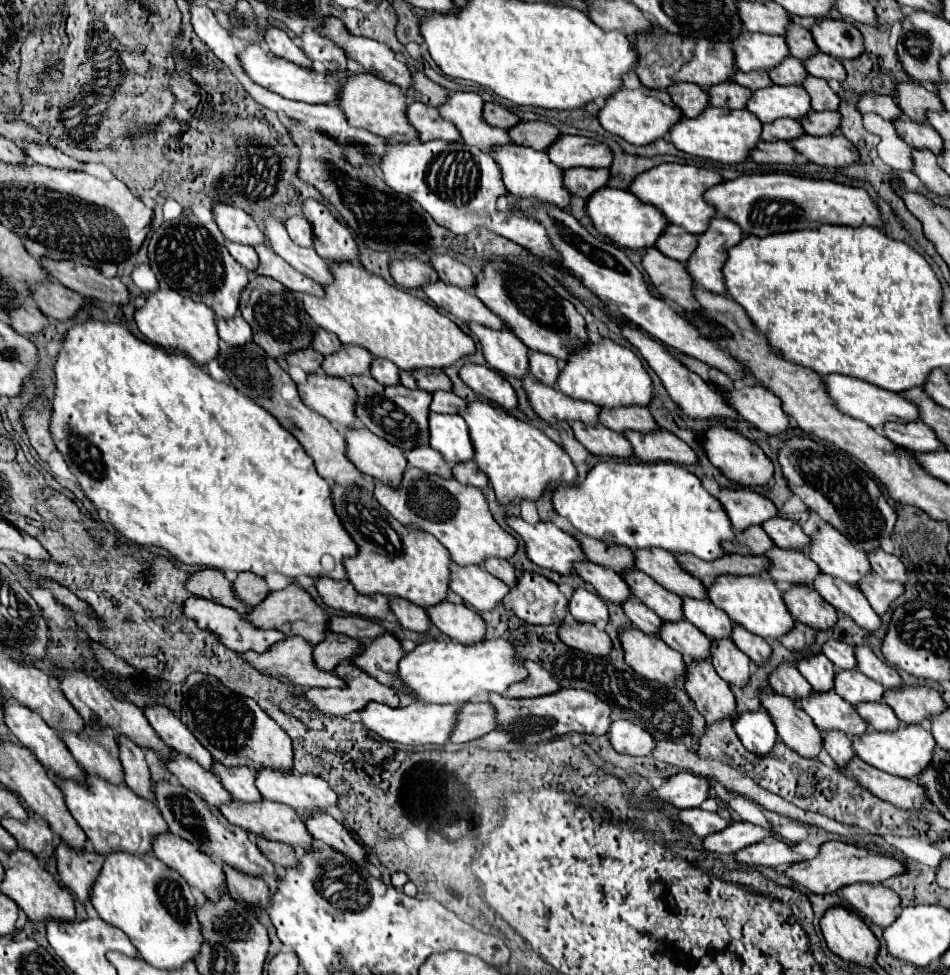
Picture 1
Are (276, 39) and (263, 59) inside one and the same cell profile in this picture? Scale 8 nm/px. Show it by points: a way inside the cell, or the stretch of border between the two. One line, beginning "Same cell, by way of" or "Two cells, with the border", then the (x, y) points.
Two cells, with the border (264, 45), (267, 49), (270, 49), (272, 54), (288, 60), (292, 64), (297, 64), (302, 68), (315, 68)

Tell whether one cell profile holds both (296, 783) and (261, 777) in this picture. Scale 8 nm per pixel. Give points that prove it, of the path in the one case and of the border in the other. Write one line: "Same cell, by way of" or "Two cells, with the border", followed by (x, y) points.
Same cell, by way of (278, 784)

